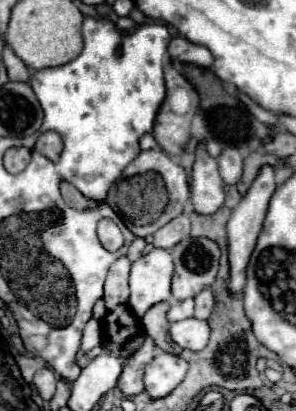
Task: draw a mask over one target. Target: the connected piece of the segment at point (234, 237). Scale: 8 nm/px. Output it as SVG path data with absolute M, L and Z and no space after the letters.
M262 167L260 175L256 177L256 181L252 183L252 187L248 189L248 193L242 197L240 205L234 209L228 225L226 225L226 233L228 233L228 263L230 263L230 281L228 281L228 291L230 295L240 295L244 285L246 285L246 265L250 259L250 253L256 245L256 239L262 231L262 221L266 217L266 209L268 209L268 201L272 197L276 189L276 181L274 181L274 169L272 167Z

